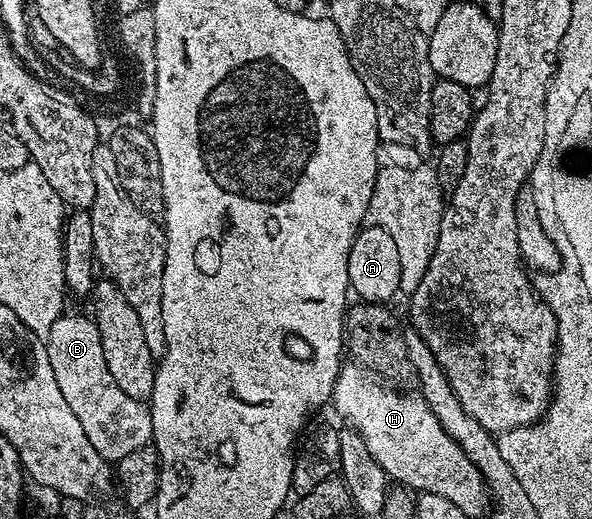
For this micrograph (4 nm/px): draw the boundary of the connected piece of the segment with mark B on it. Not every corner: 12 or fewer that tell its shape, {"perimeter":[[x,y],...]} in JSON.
{"perimeter":[[89,315],[44,343],[88,442],[116,462],[151,443],[149,407],[116,386]]}

